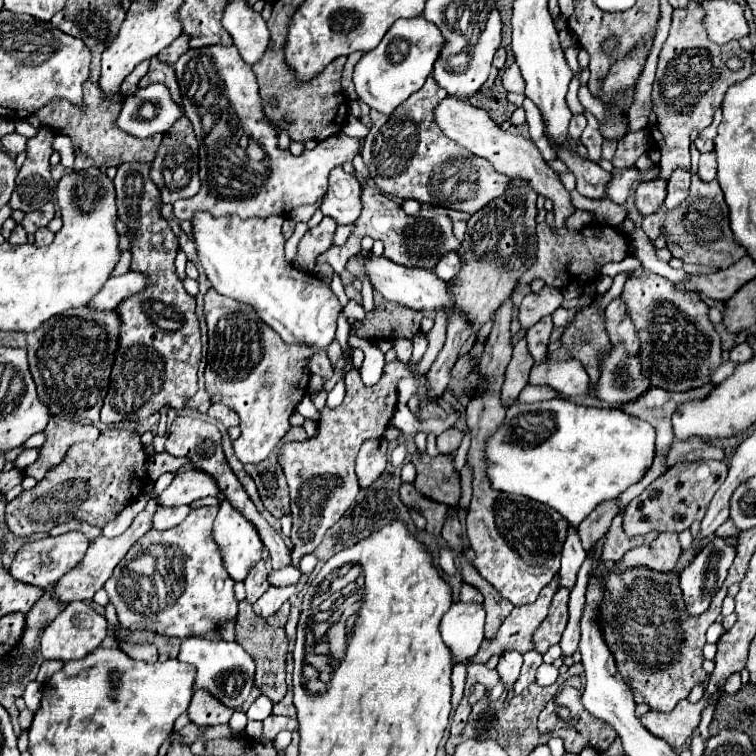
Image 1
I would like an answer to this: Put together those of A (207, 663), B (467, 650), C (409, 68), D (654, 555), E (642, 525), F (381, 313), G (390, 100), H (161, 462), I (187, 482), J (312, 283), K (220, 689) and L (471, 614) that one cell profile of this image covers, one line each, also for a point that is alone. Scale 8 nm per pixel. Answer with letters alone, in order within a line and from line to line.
A K
B L
C G
D
E
F
H
I
J

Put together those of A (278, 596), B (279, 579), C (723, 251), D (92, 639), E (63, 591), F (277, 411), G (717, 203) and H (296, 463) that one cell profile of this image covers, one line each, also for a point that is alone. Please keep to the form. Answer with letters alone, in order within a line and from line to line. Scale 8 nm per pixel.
A
B
C G
D
E
F
H

